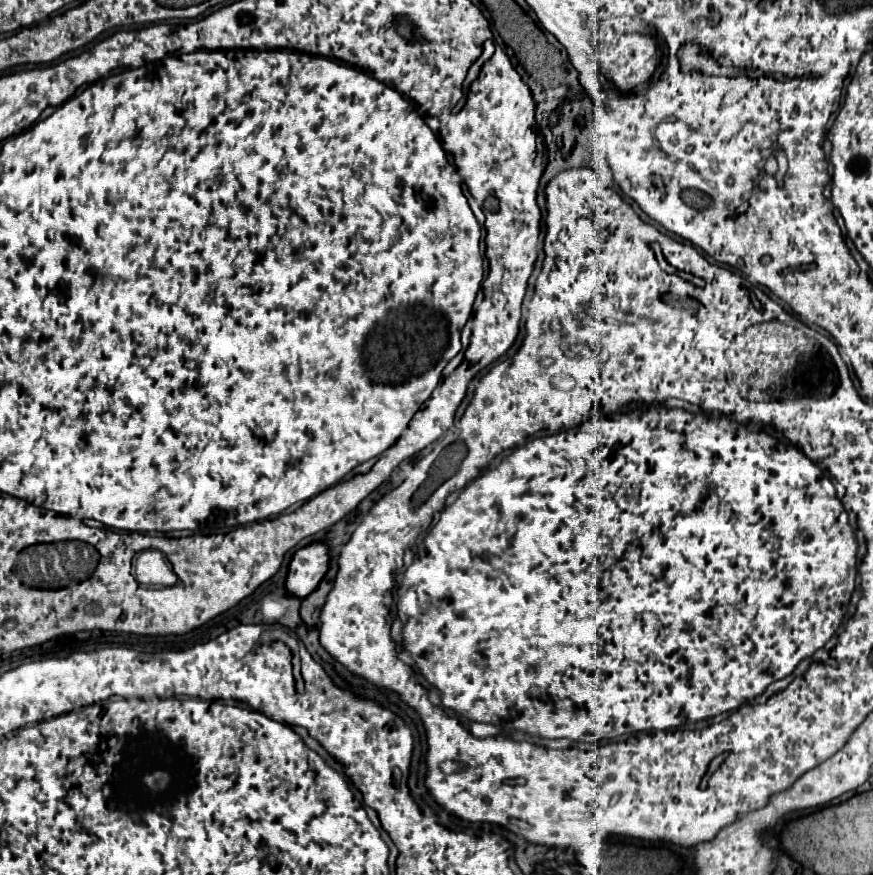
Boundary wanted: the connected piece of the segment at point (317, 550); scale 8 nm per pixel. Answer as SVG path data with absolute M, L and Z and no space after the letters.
M316 541L298 549L294 553L290 573L286 579L288 593L300 599L310 595L326 575L328 565L330 565L330 547L326 541Z

